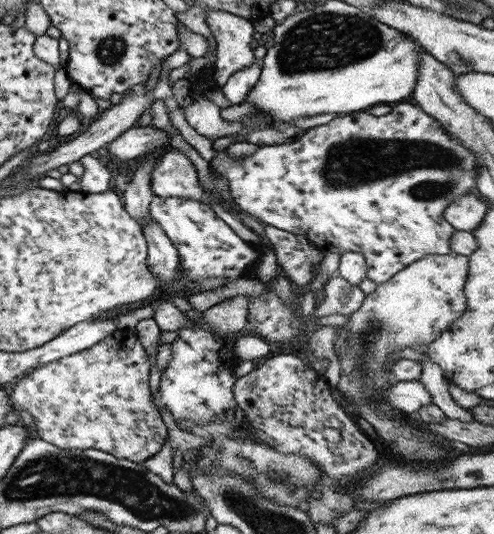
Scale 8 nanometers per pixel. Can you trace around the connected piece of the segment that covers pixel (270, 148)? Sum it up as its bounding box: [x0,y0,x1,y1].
[168,102,477,285]

